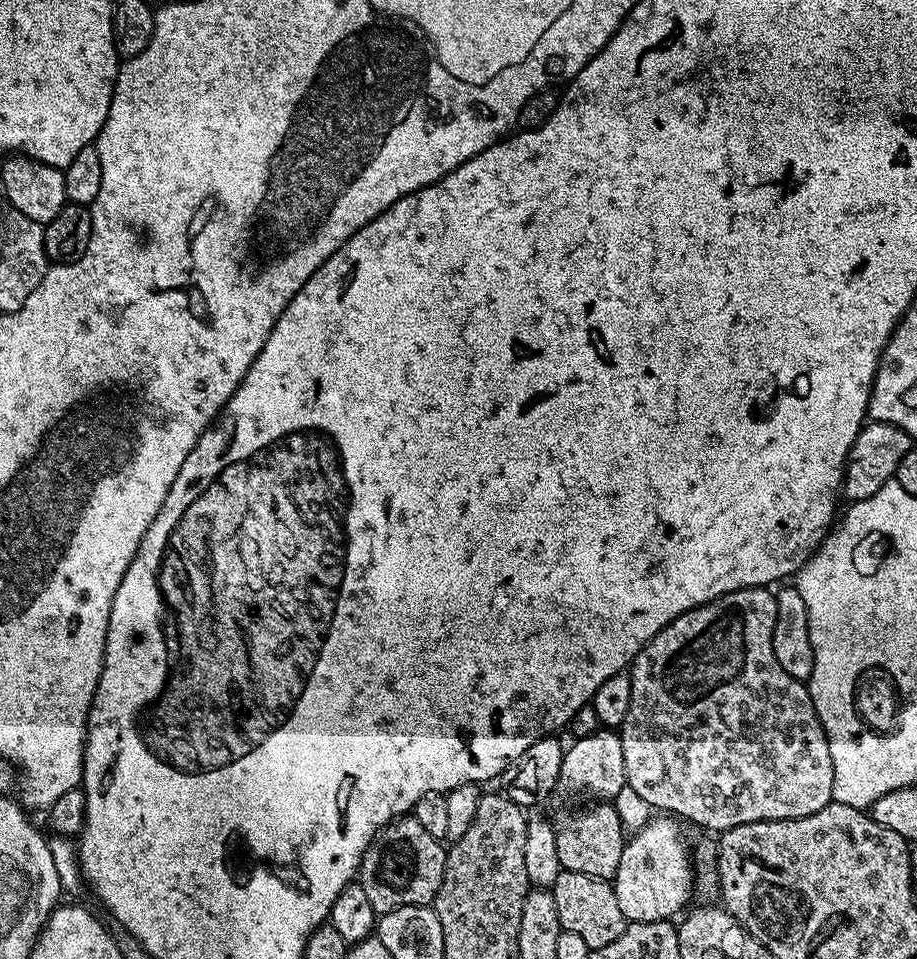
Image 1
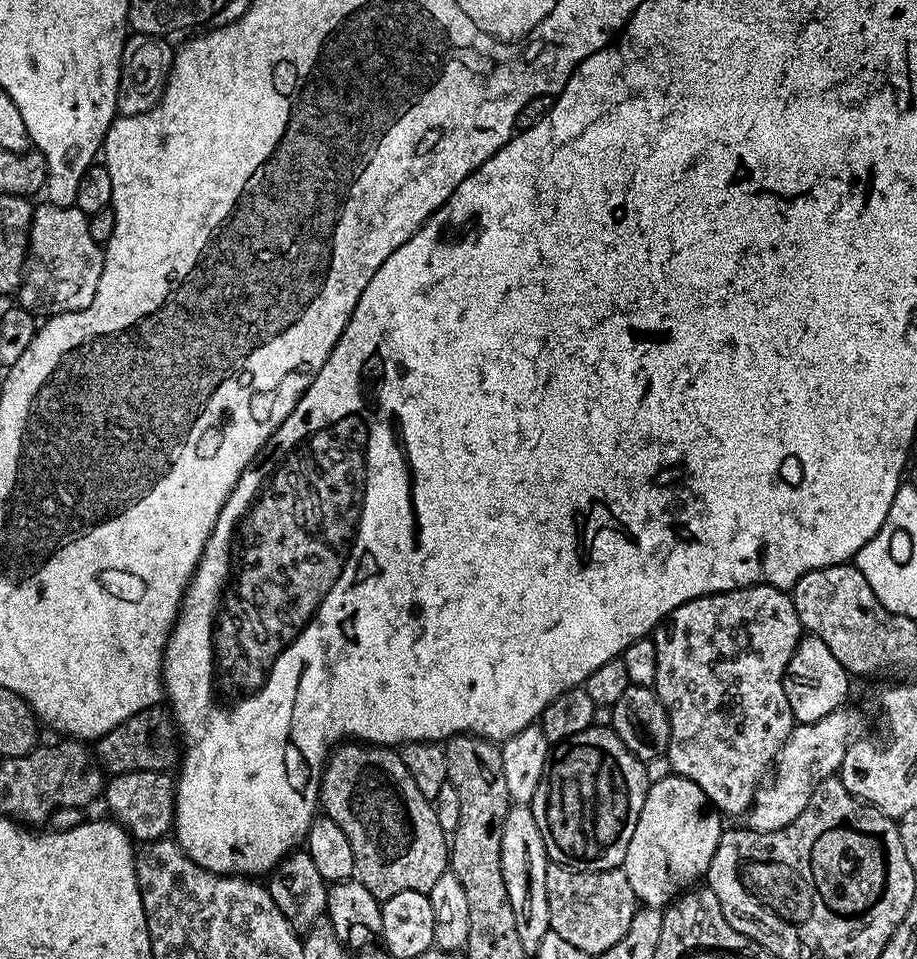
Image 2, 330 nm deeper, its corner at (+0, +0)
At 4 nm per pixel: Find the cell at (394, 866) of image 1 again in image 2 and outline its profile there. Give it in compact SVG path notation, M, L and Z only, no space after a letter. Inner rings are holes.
M344 742L332 749L324 773L320 776L319 807L323 815L330 817L350 838L350 850L354 850L355 879L370 890L377 900L383 902L402 890L427 892L434 882L450 868L450 840L438 826L438 814L433 801L428 800L418 790L410 770L406 770L399 751L388 746L365 744L363 742Z

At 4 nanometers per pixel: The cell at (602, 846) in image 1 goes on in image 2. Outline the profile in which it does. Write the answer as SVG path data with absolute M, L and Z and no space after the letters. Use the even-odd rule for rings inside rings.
M593 726L574 734L568 740L559 741L551 749L548 770L538 786L531 802L531 810L542 830L542 842L553 864L575 868L577 872L605 872L620 868L626 858L626 846L634 838L634 826L638 826L639 814L649 788L645 761L639 760L608 726Z

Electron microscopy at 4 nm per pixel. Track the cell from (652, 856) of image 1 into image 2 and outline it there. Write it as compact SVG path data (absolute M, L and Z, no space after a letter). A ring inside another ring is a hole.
M673 774L649 785L622 865L630 890L641 905L663 909L707 873L720 841L720 819L704 792L689 779Z

